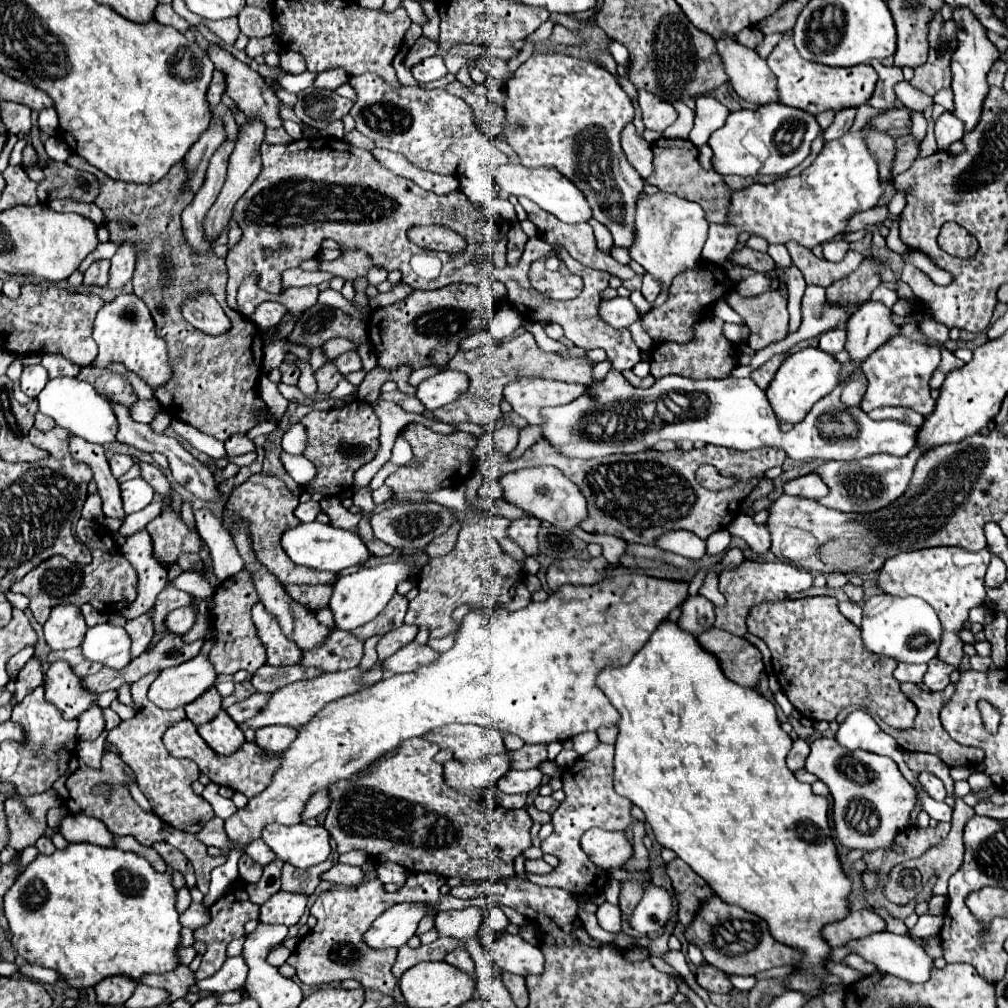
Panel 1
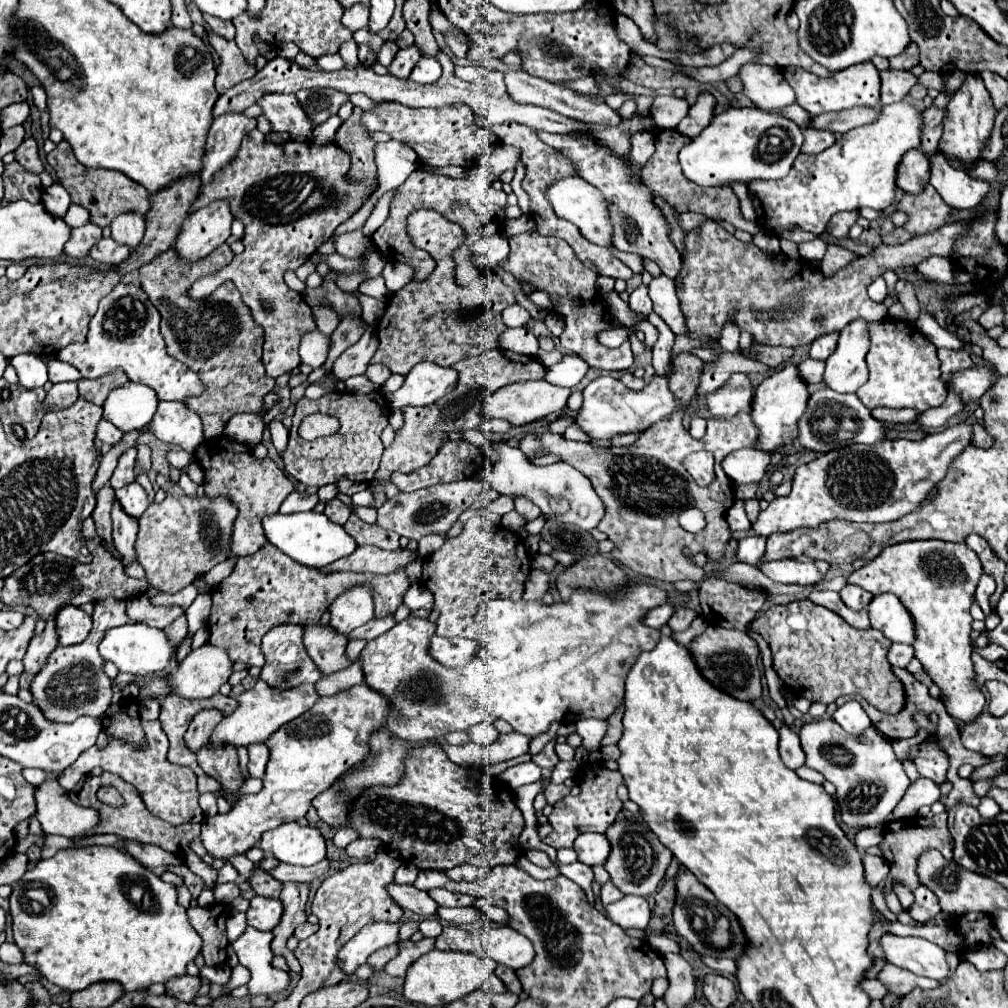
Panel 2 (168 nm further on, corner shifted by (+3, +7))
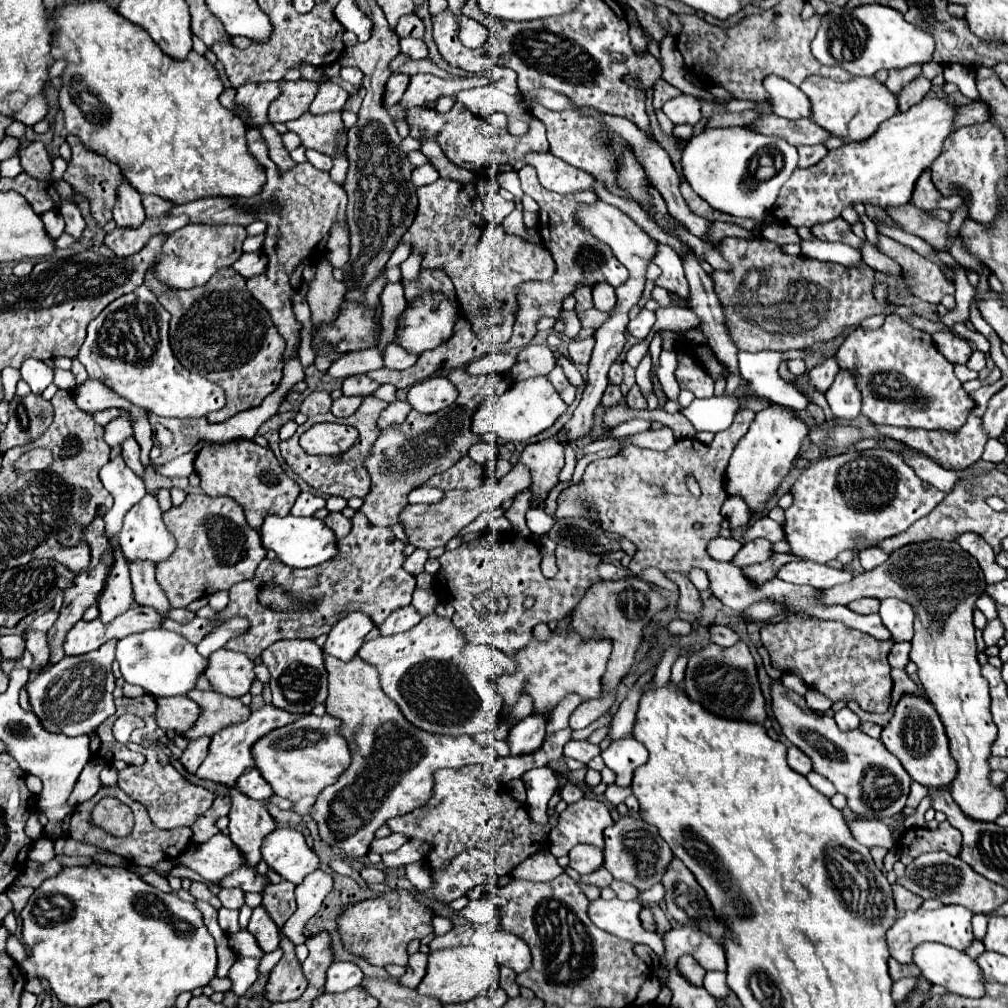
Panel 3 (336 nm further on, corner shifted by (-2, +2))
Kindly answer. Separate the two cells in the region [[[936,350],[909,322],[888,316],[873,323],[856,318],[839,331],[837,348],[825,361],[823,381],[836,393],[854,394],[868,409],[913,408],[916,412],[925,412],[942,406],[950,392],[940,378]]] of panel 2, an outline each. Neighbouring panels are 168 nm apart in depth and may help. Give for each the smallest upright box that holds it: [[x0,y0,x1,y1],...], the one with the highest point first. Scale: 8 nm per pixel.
[[854,316,950,412],[823,318,870,394]]

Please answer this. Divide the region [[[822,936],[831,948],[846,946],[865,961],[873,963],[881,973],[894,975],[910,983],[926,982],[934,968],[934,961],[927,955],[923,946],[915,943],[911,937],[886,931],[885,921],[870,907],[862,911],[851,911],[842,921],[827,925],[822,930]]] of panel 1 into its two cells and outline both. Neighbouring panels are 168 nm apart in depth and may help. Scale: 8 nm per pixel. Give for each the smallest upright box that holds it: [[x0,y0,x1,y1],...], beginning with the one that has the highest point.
[[822,907,885,948],[846,930,934,983]]

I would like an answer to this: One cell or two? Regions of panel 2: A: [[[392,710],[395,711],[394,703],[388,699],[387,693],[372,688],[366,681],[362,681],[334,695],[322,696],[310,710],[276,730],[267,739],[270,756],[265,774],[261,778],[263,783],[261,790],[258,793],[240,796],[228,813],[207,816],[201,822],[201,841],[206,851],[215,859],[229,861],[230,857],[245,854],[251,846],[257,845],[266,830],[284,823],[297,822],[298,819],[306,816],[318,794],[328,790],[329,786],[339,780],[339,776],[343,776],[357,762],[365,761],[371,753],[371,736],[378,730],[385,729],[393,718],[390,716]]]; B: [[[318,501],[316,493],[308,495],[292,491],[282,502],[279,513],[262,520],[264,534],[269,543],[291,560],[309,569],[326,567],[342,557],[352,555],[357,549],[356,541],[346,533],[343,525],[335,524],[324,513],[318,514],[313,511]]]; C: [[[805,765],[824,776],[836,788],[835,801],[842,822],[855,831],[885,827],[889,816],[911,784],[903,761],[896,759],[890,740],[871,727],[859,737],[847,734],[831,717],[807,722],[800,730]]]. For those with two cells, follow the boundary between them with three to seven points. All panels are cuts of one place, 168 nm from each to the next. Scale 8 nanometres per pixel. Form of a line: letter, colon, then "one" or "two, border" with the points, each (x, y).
A: one
B: two, border (312, 511), (297, 511), (288, 514), (278, 513)
C: one

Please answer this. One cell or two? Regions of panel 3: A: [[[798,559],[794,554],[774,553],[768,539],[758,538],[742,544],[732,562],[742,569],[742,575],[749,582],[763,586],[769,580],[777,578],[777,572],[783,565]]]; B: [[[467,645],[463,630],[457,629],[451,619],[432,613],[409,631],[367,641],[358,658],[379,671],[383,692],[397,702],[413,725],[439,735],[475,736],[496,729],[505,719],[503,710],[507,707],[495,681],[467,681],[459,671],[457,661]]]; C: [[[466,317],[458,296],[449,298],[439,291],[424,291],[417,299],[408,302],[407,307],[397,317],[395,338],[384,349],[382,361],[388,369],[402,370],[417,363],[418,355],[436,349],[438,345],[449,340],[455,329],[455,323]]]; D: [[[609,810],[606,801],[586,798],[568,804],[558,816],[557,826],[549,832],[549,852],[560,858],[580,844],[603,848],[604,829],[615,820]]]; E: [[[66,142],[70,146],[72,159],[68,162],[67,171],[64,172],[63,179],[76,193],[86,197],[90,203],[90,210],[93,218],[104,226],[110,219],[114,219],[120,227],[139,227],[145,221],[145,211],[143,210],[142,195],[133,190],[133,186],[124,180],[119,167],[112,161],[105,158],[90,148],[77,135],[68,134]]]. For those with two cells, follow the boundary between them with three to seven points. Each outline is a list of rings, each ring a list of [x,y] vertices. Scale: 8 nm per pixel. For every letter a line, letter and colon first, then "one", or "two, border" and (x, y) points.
A: two, border (774, 554), (762, 562), (749, 564), (742, 569)
B: one
C: two, border (391, 341), (401, 346), (407, 352), (417, 356)
D: one
E: two, border (123, 179), (116, 186), (116, 198), (111, 209), (112, 218)

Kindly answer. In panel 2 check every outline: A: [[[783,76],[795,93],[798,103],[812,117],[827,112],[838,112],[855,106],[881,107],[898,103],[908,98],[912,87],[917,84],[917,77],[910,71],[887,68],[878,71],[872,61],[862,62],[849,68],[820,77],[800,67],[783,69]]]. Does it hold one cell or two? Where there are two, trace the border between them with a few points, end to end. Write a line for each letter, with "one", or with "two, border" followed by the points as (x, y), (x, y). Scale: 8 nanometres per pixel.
A: two, border (879, 71), (879, 101), (881, 104)

